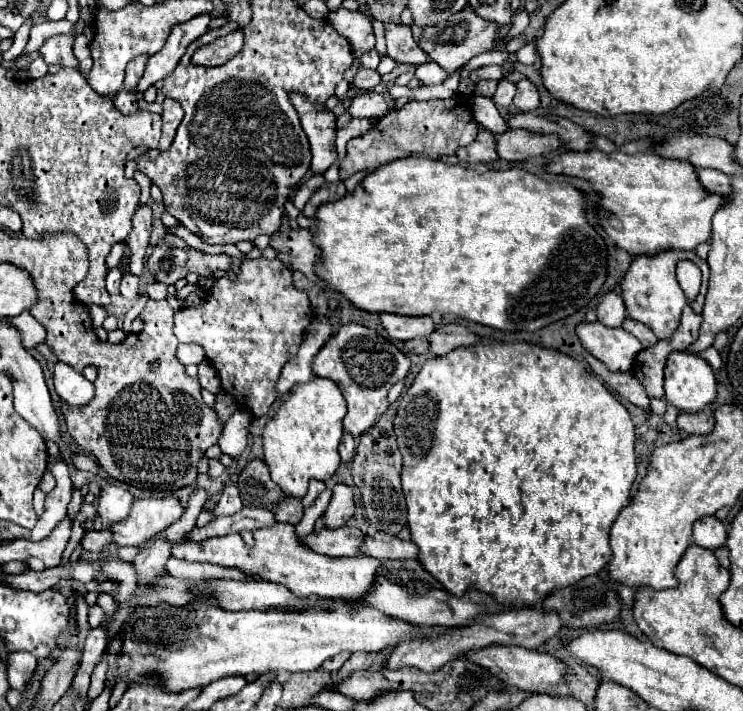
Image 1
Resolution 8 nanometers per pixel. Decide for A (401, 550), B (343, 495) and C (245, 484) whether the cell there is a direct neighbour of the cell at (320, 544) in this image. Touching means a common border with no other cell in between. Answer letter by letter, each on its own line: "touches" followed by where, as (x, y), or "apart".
A: touches (361, 544)
B: touches (335, 527)
C: apart

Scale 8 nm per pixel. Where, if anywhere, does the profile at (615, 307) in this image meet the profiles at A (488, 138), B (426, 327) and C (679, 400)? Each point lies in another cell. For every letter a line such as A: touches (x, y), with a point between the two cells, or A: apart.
A: apart
B: apart
C: apart

